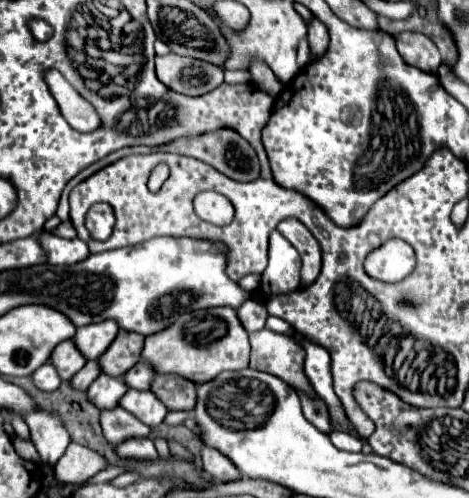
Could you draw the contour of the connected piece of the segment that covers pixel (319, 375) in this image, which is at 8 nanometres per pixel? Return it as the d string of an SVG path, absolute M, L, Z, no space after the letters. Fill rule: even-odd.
M306 337L302 339L302 346L306 353L305 374L307 374L307 378L311 380L315 392L327 402L329 412L331 412L331 418L335 418L339 424L351 428L351 422L345 418L343 406L341 406L337 394L333 392L331 356L329 356L329 352L327 352L323 346L311 342L311 340Z

